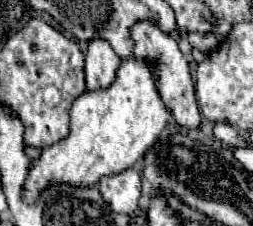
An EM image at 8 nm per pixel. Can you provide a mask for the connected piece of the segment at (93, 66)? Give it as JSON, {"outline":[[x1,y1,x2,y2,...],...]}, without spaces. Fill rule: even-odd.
{"outline":[[92,39,86,53,86,89,98,91,112,85,116,71,120,67,120,57,112,51,110,43,104,39]]}

